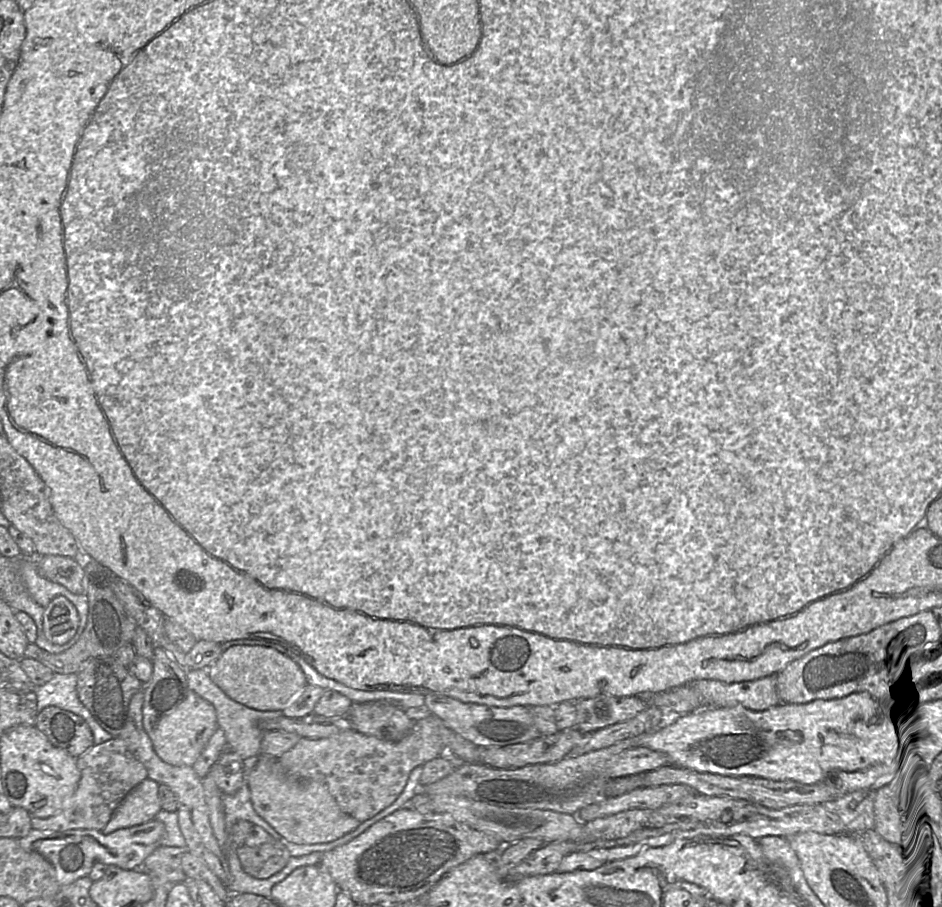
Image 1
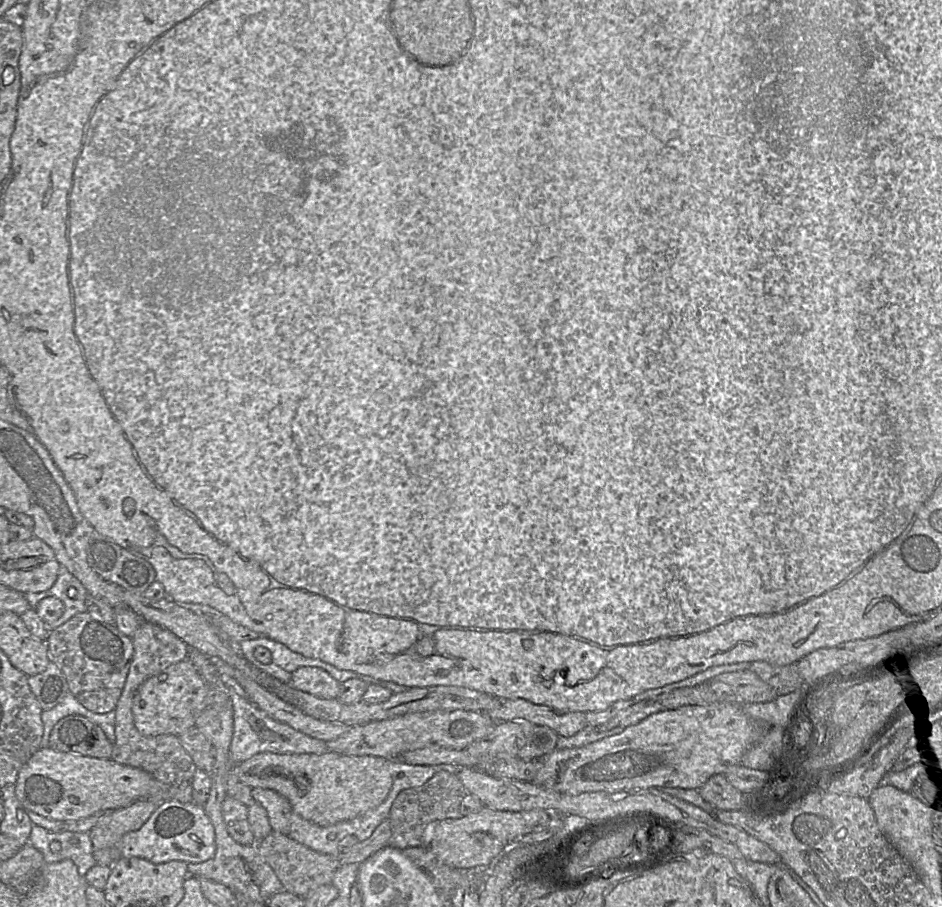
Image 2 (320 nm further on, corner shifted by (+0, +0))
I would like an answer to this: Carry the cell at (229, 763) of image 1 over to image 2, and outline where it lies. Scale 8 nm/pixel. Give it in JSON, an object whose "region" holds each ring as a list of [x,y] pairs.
{"region":[[[252,788],[252,797],[267,811],[273,831],[288,835],[290,818],[294,813],[289,801],[274,790]]]}

